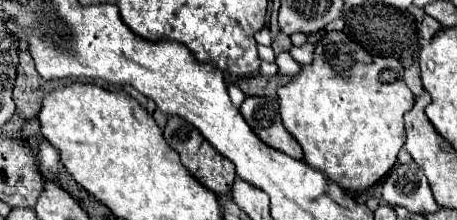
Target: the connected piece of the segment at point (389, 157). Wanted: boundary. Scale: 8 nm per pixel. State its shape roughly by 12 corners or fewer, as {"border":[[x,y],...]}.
{"border":[[344,31],[278,89],[310,167],[370,189],[414,93]]}

